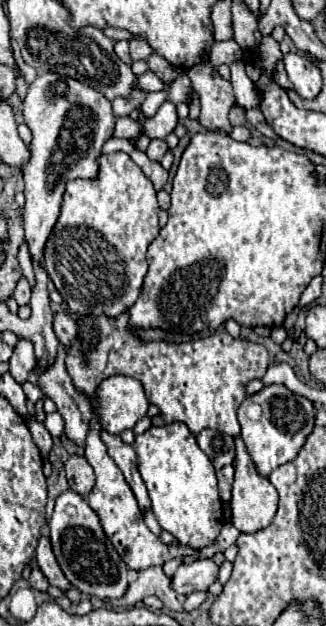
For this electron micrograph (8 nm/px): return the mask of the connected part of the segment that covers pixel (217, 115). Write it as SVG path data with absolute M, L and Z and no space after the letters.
M210 61L196 63L192 67L186 67L186 77L192 83L192 89L200 97L200 125L204 125L210 131L230 131L228 111L232 109L234 93L230 81L222 79L214 73Z

